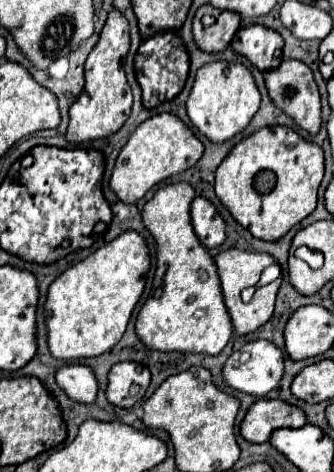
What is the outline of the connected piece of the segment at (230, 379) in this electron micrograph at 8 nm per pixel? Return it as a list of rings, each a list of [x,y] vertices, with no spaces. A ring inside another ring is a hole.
[[[264,339],[246,343],[240,351],[232,353],[222,367],[226,385],[236,391],[264,397],[282,379],[284,355],[282,351]]]

